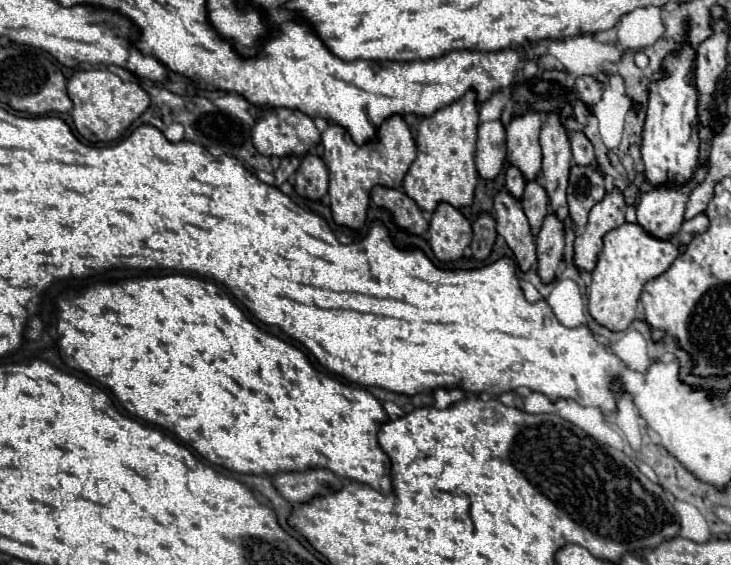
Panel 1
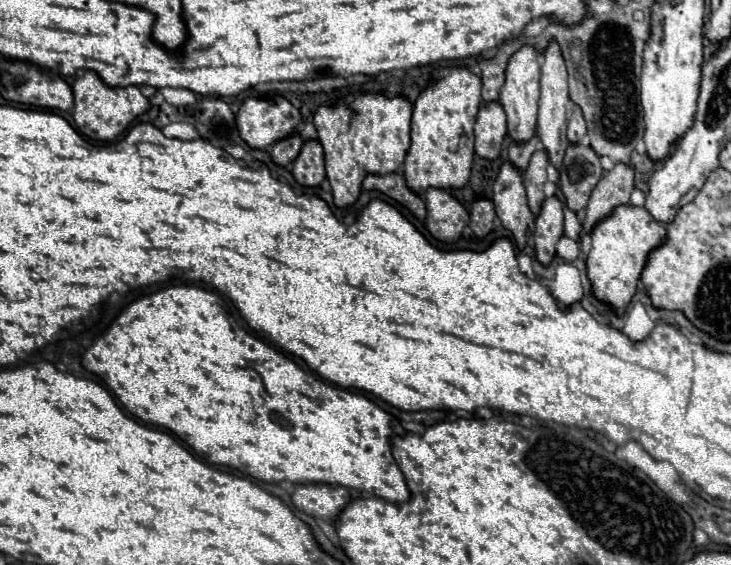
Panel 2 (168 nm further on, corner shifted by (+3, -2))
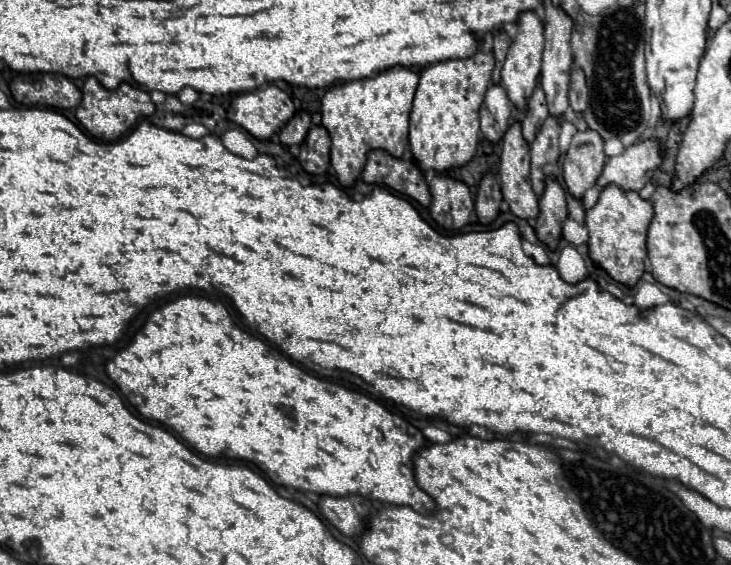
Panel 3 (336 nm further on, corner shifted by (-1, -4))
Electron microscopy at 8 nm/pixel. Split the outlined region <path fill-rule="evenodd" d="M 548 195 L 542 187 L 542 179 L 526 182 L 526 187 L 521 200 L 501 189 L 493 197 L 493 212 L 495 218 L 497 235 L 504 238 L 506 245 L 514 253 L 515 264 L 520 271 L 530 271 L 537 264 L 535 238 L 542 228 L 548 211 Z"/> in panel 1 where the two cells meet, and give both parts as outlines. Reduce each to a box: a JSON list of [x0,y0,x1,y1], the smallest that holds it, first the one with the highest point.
[[521,179,549,238],[493,189,537,271]]

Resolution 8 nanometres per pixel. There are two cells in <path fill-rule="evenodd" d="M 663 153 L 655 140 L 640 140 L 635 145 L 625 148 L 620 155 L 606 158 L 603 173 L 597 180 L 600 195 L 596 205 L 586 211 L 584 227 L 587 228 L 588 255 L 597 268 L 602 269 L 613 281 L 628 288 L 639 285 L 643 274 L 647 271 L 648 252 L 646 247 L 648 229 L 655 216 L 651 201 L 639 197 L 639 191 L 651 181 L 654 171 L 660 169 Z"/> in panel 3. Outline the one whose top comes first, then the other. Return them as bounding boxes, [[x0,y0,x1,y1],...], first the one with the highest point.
[[597,140,662,192],[584,184,655,288]]

